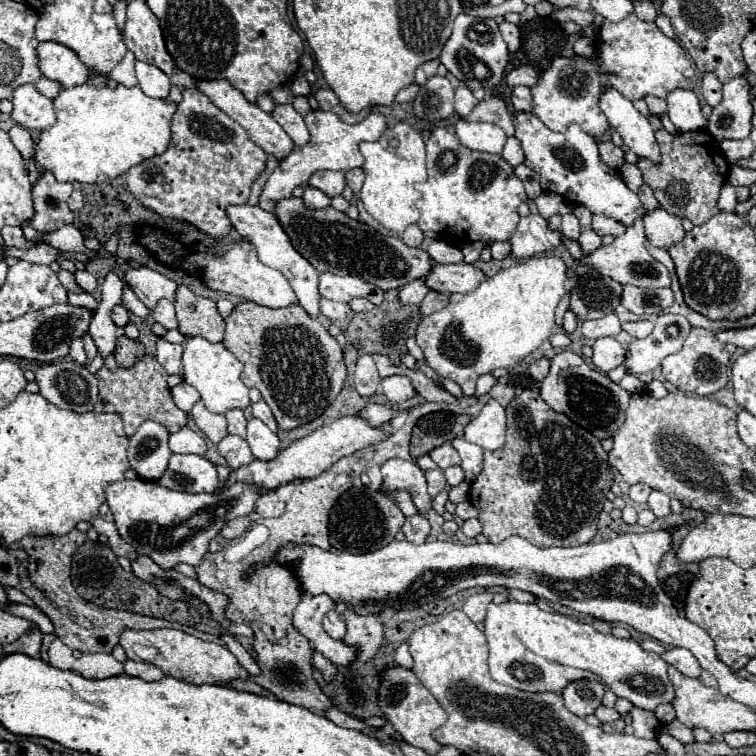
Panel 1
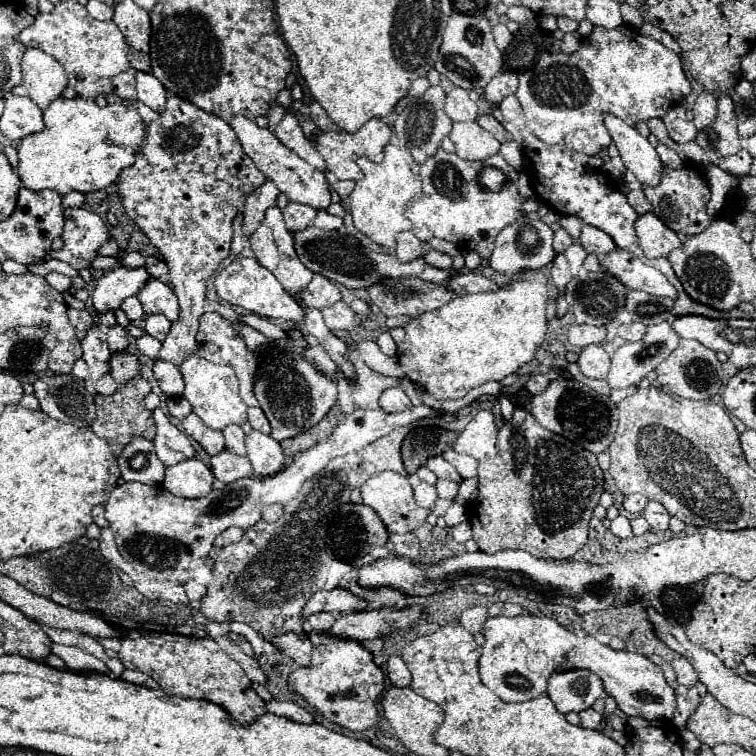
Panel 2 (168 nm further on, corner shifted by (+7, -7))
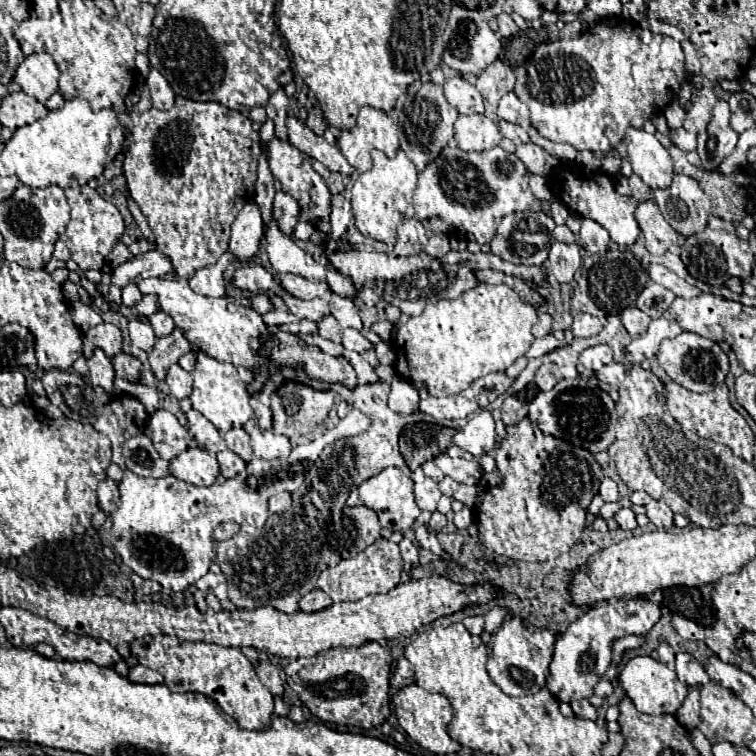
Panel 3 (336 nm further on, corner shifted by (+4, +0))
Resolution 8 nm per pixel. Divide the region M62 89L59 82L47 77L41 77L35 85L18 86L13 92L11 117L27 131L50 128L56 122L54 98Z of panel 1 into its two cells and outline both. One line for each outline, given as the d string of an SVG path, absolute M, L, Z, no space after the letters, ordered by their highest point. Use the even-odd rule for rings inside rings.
M41 77L41 79L39 79L34 86L37 88L39 93L43 94L43 96L46 96L46 98L50 98L50 100L57 98L59 92L61 92L63 89L63 86L60 85L59 82L51 81L47 77Z
M23 84L18 86L13 92L12 103L13 110L10 112L11 117L13 117L15 123L26 128L27 131L33 131L36 129L40 132L50 128L56 122L54 100L50 100L50 98L46 98L46 96L39 93L33 84Z

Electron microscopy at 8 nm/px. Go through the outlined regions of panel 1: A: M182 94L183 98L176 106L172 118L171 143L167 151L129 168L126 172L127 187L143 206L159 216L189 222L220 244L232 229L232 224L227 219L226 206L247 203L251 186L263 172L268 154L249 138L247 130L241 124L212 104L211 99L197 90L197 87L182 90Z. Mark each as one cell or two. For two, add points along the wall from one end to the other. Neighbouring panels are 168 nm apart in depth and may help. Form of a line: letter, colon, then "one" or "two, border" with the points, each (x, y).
A: one

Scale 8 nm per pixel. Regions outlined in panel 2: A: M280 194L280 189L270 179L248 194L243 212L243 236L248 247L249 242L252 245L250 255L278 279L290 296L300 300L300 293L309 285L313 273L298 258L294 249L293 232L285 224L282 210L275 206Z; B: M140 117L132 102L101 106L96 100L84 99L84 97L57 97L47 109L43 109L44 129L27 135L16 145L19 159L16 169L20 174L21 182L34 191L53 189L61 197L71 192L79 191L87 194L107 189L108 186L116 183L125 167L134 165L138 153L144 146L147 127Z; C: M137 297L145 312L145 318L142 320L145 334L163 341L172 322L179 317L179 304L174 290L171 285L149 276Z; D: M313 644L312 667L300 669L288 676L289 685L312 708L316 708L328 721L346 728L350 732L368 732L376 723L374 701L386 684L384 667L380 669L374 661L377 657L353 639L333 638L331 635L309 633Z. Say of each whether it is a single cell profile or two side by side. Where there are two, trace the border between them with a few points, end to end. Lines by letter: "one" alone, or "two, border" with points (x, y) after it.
A: two, border (274, 206), (271, 206), (264, 213), (263, 218), (248, 235), (247, 240)
B: one
C: two, border (145, 316), (147, 314), (161, 313), (171, 322)
D: one

